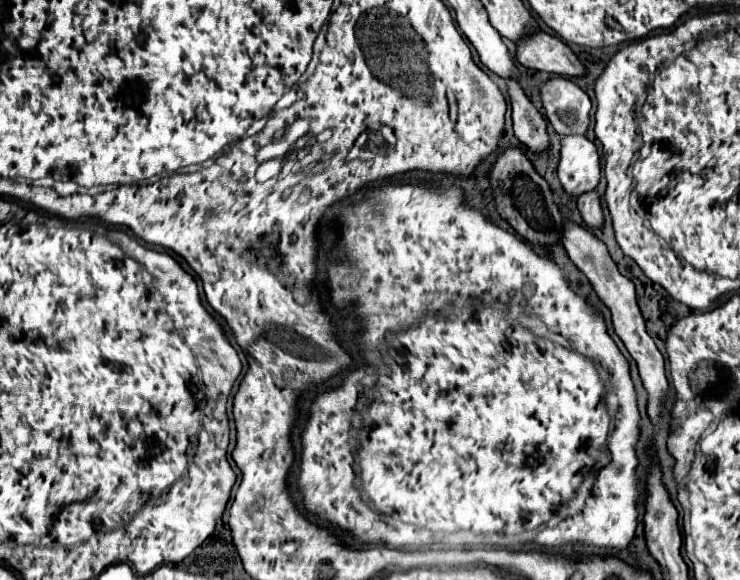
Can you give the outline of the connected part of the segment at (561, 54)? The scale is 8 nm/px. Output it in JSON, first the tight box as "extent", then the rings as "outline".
{"extent":[517,32,587,78],"outline":[[[537,32],[533,38],[525,38],[517,44],[517,62],[521,62],[525,68],[555,76],[581,78],[587,74],[587,68],[573,54],[573,50],[563,40],[545,32]]]}

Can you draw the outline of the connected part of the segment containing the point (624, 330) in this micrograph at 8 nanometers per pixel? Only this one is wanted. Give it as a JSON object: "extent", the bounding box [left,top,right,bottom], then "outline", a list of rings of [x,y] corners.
{"extent":[563,220,667,424],"outline":[[[565,220],[565,228],[563,228],[563,246],[567,250],[567,256],[571,258],[571,262],[577,266],[579,272],[583,272],[587,276],[587,280],[591,282],[595,294],[599,296],[599,300],[609,308],[611,312],[611,322],[613,322],[613,330],[615,334],[623,340],[623,344],[627,346],[629,354],[633,356],[633,360],[639,366],[639,374],[641,380],[649,392],[649,404],[647,404],[647,414],[651,418],[653,424],[659,424],[659,414],[661,414],[661,400],[667,392],[667,378],[665,378],[665,364],[663,364],[663,356],[657,350],[653,338],[647,334],[645,330],[645,320],[639,312],[637,300],[635,300],[635,288],[633,282],[627,280],[625,276],[619,274],[615,262],[611,260],[607,246],[587,228],[579,228],[577,224],[569,224]]]}

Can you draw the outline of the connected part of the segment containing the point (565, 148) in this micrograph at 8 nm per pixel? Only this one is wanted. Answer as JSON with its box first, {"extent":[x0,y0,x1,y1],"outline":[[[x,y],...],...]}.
{"extent":[557,136,601,196],"outline":[[[585,136],[563,138],[557,176],[563,190],[571,196],[581,196],[595,190],[601,180],[601,164],[595,144]]]}

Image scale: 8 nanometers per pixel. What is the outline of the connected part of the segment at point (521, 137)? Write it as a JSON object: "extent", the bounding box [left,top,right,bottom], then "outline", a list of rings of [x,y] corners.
{"extent":[507,80,549,154],"outline":[[[507,80],[509,94],[511,94],[511,108],[513,108],[513,132],[517,140],[531,150],[533,154],[541,154],[549,148],[549,134],[547,122],[541,112],[529,102],[521,86],[513,80]]]}

